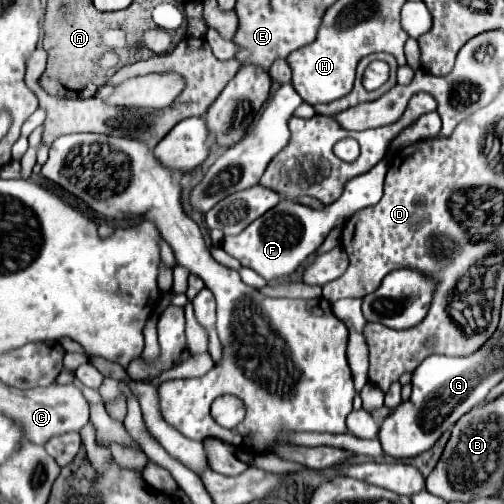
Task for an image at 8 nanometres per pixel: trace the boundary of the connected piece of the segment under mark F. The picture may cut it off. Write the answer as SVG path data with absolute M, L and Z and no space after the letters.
M382 160L370 172L360 174L358 178L352 178L346 184L342 196L334 204L324 206L320 210L314 210L310 206L304 206L304 204L298 204L292 200L282 200L270 212L266 212L266 216L254 220L238 236L226 236L222 242L222 248L230 256L240 260L242 266L252 268L266 280L276 280L280 276L288 276L310 254L314 254L320 248L320 244L324 242L324 238L328 236L328 232L332 228L338 225L343 226L354 212L358 212L360 208L372 206L382 198L382 182L384 182L386 170L388 170L388 164L386 164L386 160Z

